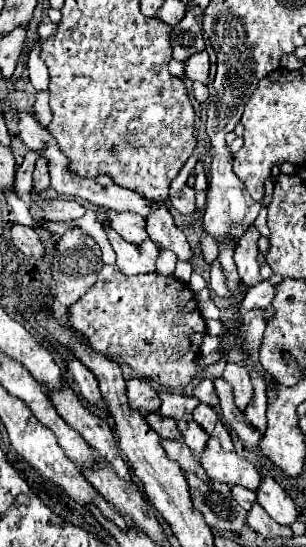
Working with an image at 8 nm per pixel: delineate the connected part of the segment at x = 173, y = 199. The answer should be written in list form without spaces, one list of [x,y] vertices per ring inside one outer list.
[[[192,155],[190,161],[182,167],[182,171],[176,175],[176,179],[170,183],[170,203],[182,215],[192,215],[194,213],[194,189],[186,185],[186,179],[190,177],[195,164],[196,157]]]

